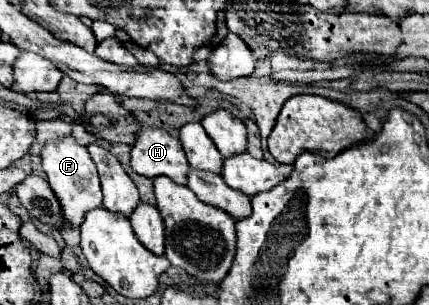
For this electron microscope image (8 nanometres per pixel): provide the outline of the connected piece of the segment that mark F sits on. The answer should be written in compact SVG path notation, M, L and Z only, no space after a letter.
M69 134L63 140L47 142L41 148L41 162L43 162L43 170L47 174L47 182L63 206L63 216L65 216L67 224L81 226L85 212L101 206L101 198L103 198L95 162L91 160L87 148L77 144L77 140Z

